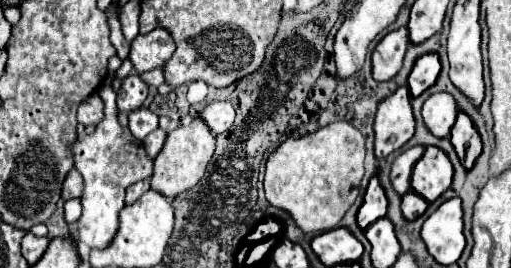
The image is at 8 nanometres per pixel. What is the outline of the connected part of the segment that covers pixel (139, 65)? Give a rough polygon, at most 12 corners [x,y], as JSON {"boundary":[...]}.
{"boundary":[[157,27],[133,39],[129,57],[141,75],[163,67],[173,35]]}

